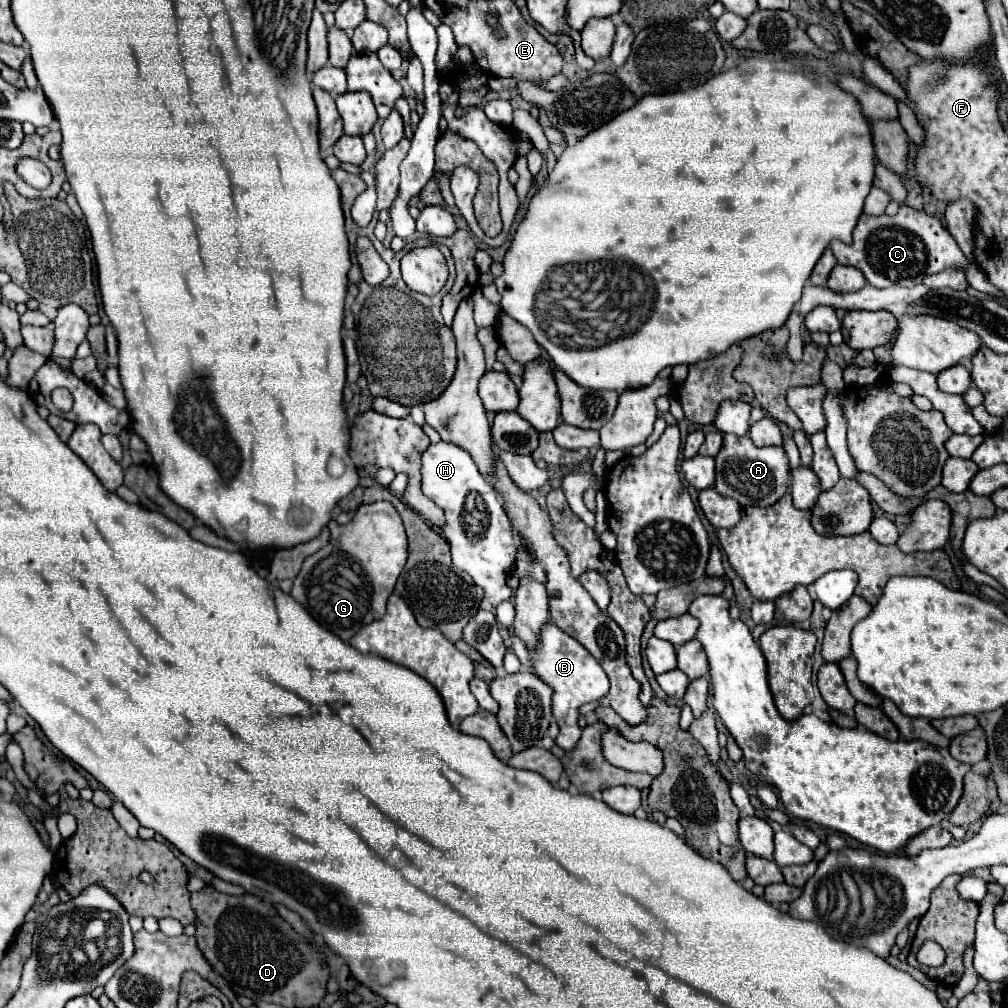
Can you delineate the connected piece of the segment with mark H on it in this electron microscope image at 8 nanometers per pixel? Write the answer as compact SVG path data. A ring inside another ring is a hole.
M450 442L430 444L422 454L422 492L434 504L438 504L446 514L446 524L440 530L442 530L442 536L450 544L452 562L460 570L466 570L466 574L474 580L474 584L484 590L484 600L490 606L496 606L502 600L508 600L512 592L510 592L510 588L506 584L506 578L512 572L512 566L514 566L514 560L516 560L512 526L510 526L508 516L504 514L502 504L496 500L496 492L494 492L492 484L478 472L478 468L476 468L474 460L470 458L470 454L466 450L450 444Z

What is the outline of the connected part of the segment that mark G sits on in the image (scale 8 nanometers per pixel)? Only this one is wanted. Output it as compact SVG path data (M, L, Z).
M390 502L362 504L346 526L336 522L338 514L336 507L328 524L330 542L302 562L290 594L320 626L348 642L362 626L384 616L388 596L408 558L408 542L404 524Z

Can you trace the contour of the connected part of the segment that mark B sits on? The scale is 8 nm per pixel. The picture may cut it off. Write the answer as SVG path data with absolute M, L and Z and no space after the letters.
M548 620L542 626L538 644L536 648L528 650L528 656L532 662L534 674L554 690L552 714L560 726L556 744L562 750L572 750L580 740L580 732L582 732L582 728L578 726L580 708L608 694L608 676L604 674L602 666L590 656L590 652L584 646L580 646L580 642L576 642L572 636L564 634L564 630L558 630L558 626L552 620Z

